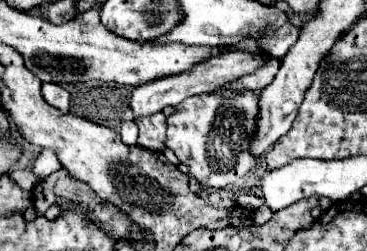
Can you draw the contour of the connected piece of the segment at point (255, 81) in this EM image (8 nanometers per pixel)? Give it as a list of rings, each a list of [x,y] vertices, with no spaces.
[[[267,56],[267,64],[263,64],[261,68],[257,68],[255,72],[247,74],[247,76],[241,76],[239,80],[233,80],[233,82],[227,82],[227,90],[235,90],[235,92],[245,92],[245,90],[251,90],[251,92],[259,92],[263,90],[265,86],[269,86],[279,70],[279,60],[273,58],[273,56]]]

